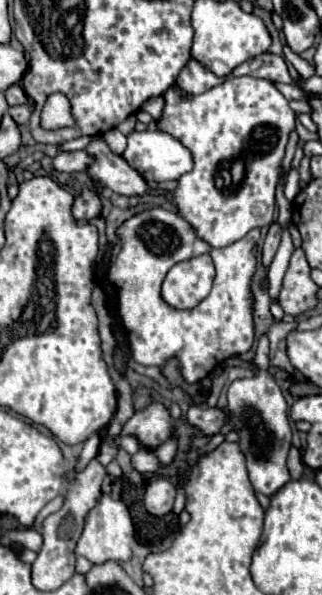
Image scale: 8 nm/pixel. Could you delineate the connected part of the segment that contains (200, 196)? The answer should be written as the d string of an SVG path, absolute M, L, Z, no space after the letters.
M235 77L201 95L181 99L181 89L169 89L165 97L163 119L157 123L161 131L167 131L191 149L195 167L179 177L179 185L173 191L173 203L179 207L179 215L191 223L195 233L211 247L227 247L245 237L255 227L267 227L275 213L275 189L281 179L281 163L285 157L287 137L295 127L295 113L289 109L287 99L275 89L271 81L255 77Z

